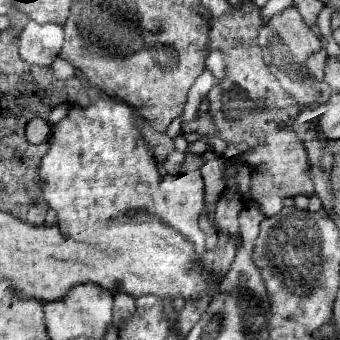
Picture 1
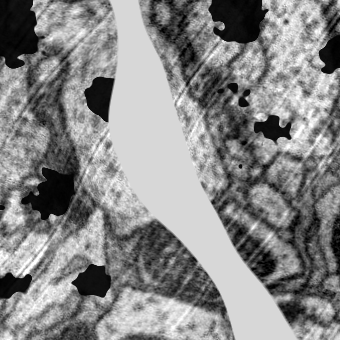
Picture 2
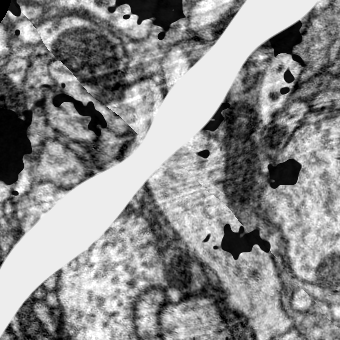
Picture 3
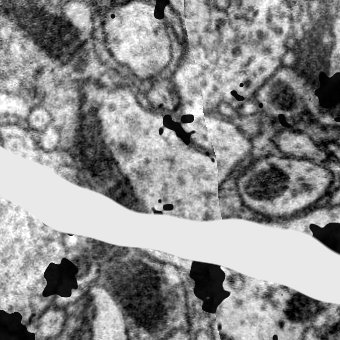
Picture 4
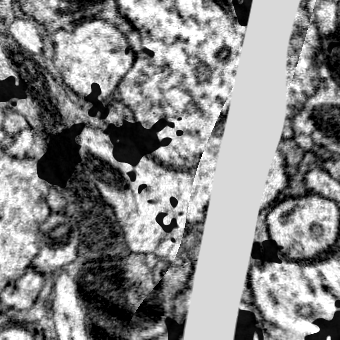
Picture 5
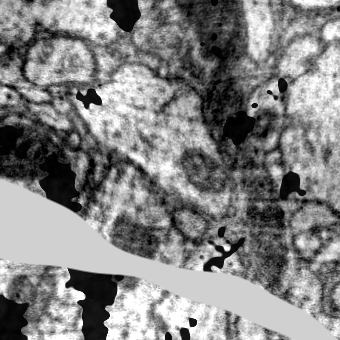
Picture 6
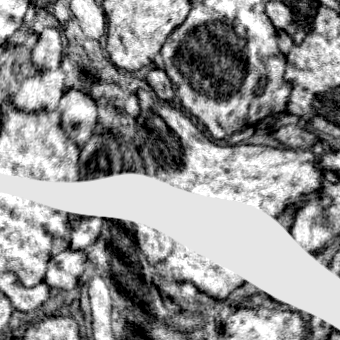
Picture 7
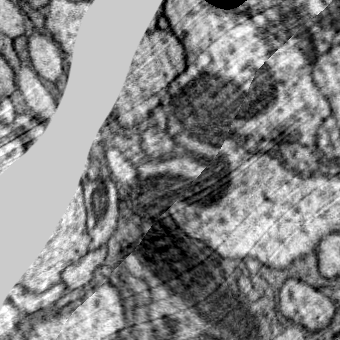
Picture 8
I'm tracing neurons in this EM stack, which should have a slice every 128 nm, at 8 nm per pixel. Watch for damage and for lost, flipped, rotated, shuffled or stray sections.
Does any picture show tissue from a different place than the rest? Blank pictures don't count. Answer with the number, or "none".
1

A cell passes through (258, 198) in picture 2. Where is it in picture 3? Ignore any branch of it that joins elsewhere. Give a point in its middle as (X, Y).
(71, 121)

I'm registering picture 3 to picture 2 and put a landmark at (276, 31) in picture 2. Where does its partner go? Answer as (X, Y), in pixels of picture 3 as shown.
(123, 338)

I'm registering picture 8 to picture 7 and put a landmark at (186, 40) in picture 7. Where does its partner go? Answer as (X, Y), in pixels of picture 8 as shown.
(186, 93)

